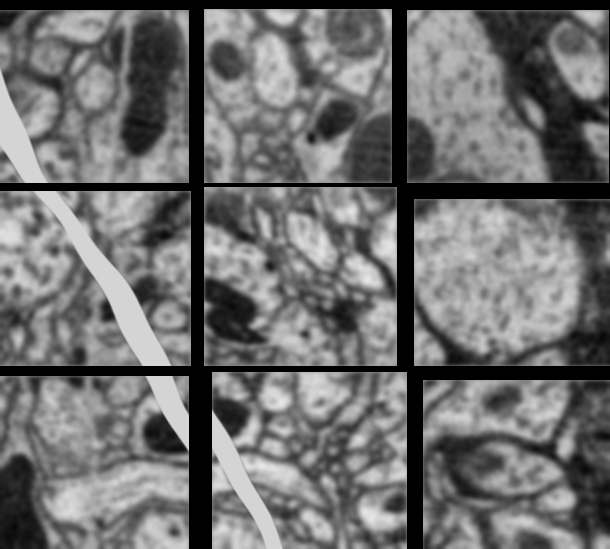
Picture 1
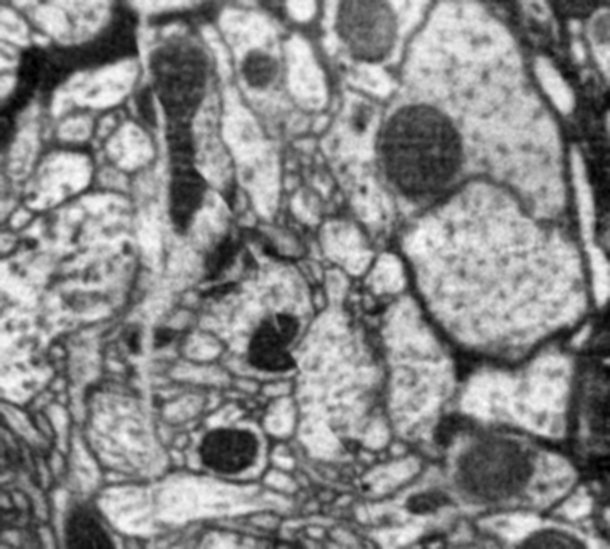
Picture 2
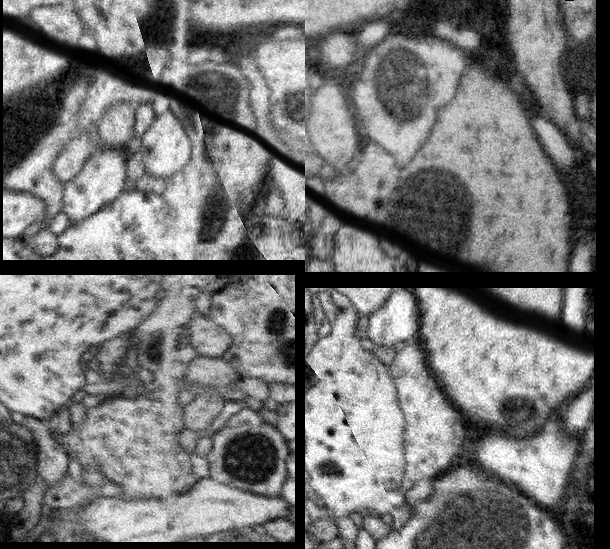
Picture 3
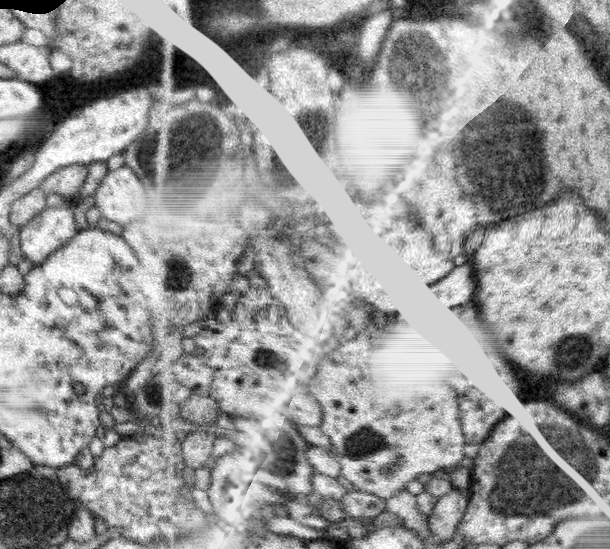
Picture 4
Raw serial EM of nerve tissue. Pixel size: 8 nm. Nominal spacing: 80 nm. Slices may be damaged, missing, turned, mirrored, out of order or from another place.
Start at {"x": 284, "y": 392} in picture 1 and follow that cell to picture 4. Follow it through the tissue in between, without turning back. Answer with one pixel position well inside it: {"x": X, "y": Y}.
{"x": 305, "y": 410}

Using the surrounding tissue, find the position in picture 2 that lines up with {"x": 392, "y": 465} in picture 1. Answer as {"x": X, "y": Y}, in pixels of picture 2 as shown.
{"x": 400, "y": 466}

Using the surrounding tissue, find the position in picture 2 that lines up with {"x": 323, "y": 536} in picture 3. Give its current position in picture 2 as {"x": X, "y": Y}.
{"x": 310, "y": 502}

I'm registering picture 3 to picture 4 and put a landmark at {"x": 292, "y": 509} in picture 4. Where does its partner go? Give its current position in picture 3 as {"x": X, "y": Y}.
{"x": 263, "y": 520}

